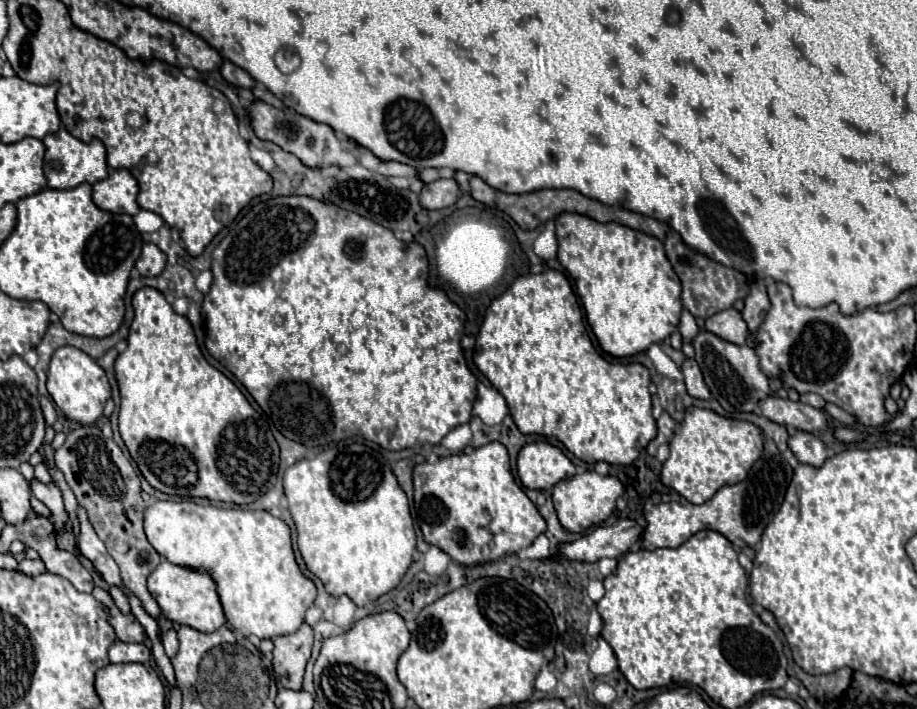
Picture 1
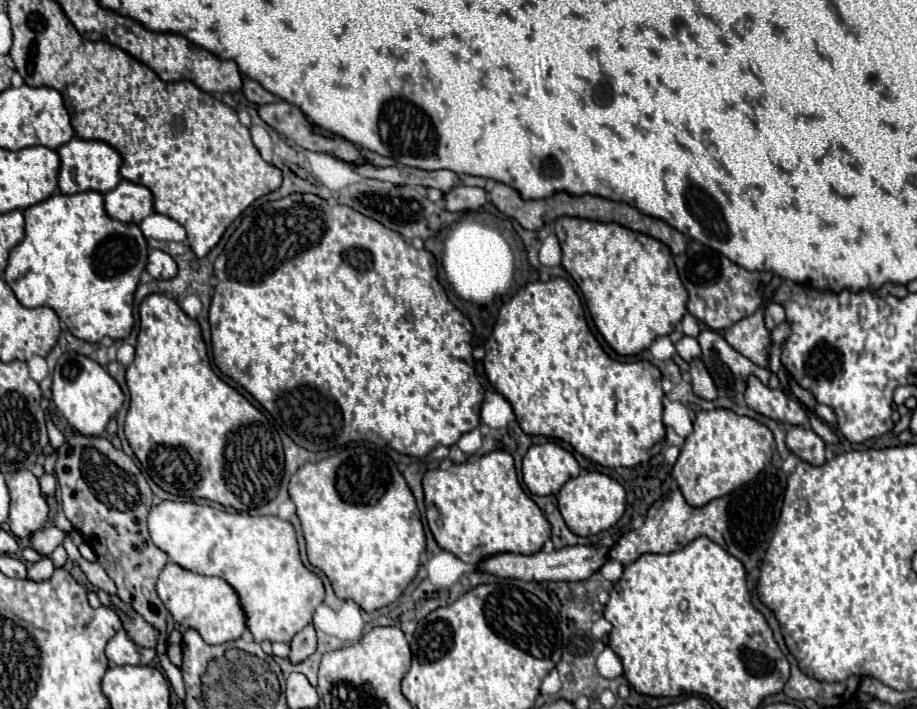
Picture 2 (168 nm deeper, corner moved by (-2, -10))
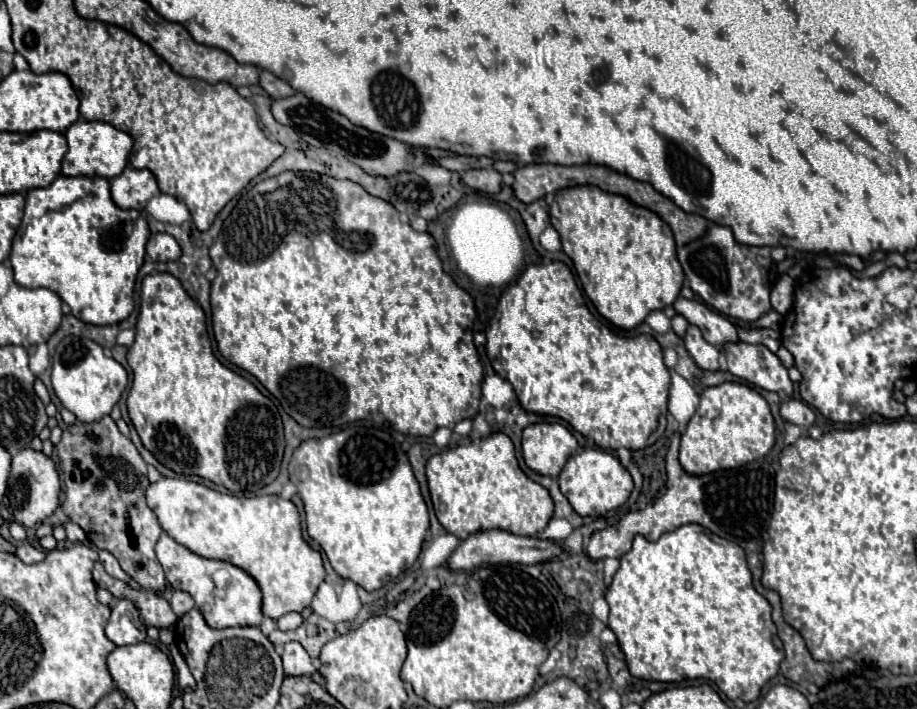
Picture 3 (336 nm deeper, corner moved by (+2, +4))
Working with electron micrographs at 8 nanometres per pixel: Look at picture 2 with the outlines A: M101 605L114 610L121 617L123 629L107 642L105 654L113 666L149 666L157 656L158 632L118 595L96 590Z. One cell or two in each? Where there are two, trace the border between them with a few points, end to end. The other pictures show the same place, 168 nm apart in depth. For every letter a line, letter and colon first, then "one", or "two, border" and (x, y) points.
A: two, border (123, 628), (136, 644), (141, 647), (154, 649)

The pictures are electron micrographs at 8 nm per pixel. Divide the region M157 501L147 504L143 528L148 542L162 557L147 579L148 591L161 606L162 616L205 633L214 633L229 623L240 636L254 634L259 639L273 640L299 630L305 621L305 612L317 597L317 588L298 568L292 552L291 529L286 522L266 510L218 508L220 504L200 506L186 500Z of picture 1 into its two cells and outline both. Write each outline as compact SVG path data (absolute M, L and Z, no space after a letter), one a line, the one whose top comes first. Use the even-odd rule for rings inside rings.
M153 500L151 504L147 504L145 509L145 517L143 520L143 528L145 530L146 537L148 537L148 542L152 544L152 547L156 549L158 554L169 562L177 564L185 568L192 568L193 570L203 570L208 572L210 576L214 579L216 583L218 595L220 596L220 601L222 603L222 608L224 614L226 615L227 623L231 625L231 629L234 629L242 637L249 637L252 634L257 636L259 639L276 639L278 636L284 636L285 634L293 634L305 621L305 612L307 612L313 604L316 595L316 584L309 580L304 574L302 574L298 564L296 563L296 558L294 552L292 552L292 544L290 539L290 528L286 522L282 522L280 518L272 516L270 512L266 510L240 510L240 508L218 508L220 504L215 506L200 506L200 504L194 504L194 502L174 502L175 500Z
M162 558L158 567L149 575L147 587L161 606L161 615L171 622L205 633L214 633L222 625L227 625L216 583L208 572L178 566Z

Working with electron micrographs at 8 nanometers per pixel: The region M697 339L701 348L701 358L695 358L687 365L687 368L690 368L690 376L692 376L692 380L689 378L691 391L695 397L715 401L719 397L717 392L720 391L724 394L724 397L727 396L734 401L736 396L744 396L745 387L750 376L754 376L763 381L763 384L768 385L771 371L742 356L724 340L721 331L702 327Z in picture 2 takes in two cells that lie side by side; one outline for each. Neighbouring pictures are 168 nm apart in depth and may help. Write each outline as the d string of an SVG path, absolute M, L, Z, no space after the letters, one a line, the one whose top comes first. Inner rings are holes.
M702 327L697 339L703 364L706 365L717 391L722 392L724 397L734 401L736 396L744 396L750 376L768 385L771 371L742 356L724 340L721 331Z
M695 358L689 362L687 368L690 368L690 376L692 376L692 380L689 378L689 382L693 395L703 400L715 401L719 394L703 360Z

